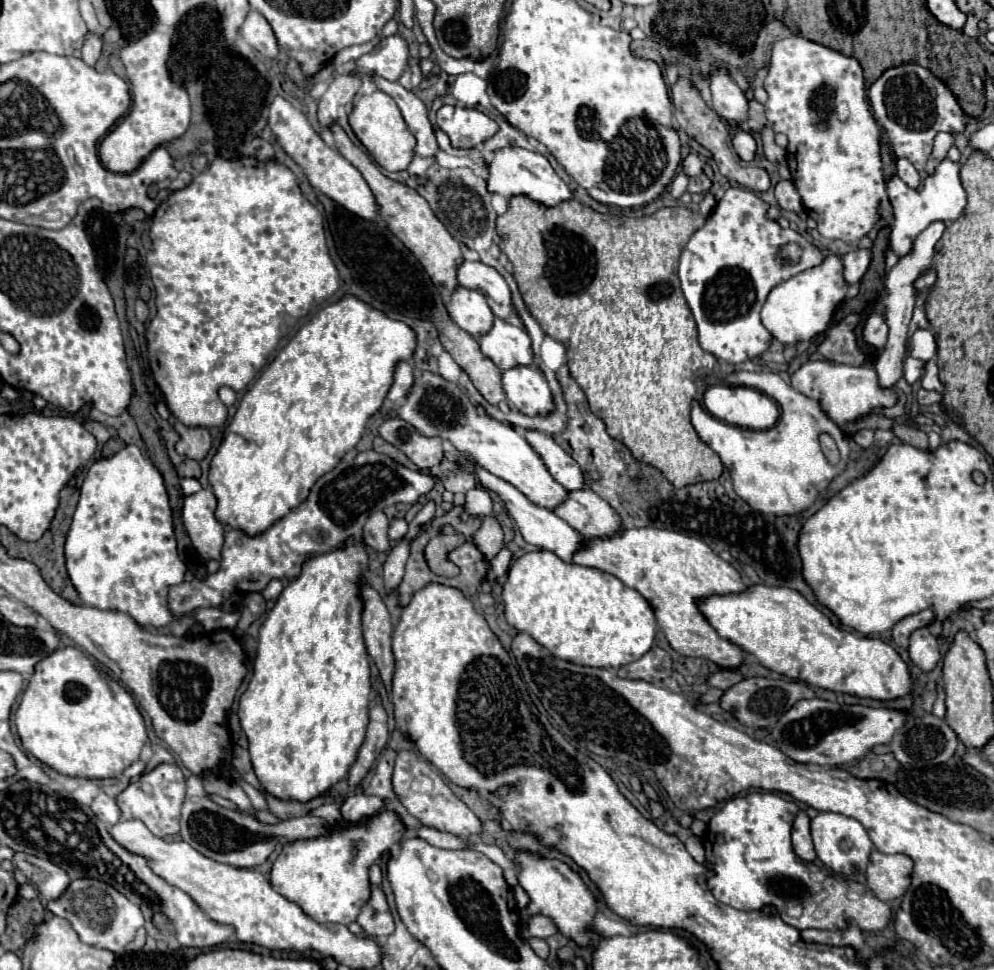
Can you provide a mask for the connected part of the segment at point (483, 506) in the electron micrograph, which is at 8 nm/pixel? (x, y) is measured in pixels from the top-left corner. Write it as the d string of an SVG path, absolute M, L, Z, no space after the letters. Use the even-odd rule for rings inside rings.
M476 487L472 491L466 493L466 503L464 503L464 509L466 509L466 515L492 515L494 513L494 501L492 501L492 495L482 489L482 487Z

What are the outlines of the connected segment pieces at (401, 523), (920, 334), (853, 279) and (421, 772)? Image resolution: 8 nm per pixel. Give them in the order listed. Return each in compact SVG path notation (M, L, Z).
M394 519L390 523L390 531L388 531L390 539L402 539L406 533L408 533L408 523L404 519Z
M926 329L916 331L914 337L908 341L908 345L910 345L912 357L918 357L918 359L922 359L922 361L936 359L938 347L936 347L936 339L934 339L932 331L926 331Z
M856 249L844 255L844 281L848 285L854 285L862 279L862 275L866 273L870 263L870 251L864 249Z
M398 751L392 783L394 783L394 791L400 797L402 805L424 827L446 831L446 833L458 835L462 839L468 839L472 835L482 835L480 819L450 791L450 787L442 779L440 771L436 771L436 767L432 767L432 763L428 763L428 759L424 759L422 755L418 755L414 751Z

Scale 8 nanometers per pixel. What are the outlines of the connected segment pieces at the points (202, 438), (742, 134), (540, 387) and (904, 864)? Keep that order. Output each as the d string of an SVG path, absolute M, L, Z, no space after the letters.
M170 417L170 423L180 433L180 441L178 441L178 449L176 449L178 455L194 459L194 461L202 461L212 447L210 433L202 427L186 427L176 417Z
M738 131L732 137L732 147L734 147L734 151L738 153L738 157L742 161L746 161L746 163L754 161L754 157L756 157L756 141L748 131Z
M514 367L502 371L504 393L510 405L516 405L520 413L528 417L550 415L556 405L552 399L552 391L538 367Z
M874 849L870 853L866 885L878 899L892 901L906 893L912 881L912 871L914 863L908 855L886 855Z

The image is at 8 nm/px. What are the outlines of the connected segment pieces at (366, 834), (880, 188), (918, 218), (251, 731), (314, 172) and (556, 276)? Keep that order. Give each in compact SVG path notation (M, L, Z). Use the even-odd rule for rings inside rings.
M382 811L374 815L368 821L368 825L332 827L328 835L286 843L272 867L272 875L270 875L272 887L280 895L284 895L288 901L296 903L308 917L312 917L318 923L350 925L360 915L360 909L364 907L364 903L368 903L370 899L370 865L376 863L380 855L390 851L390 845L400 843L404 833L406 833L406 825L396 811Z
M790 35L776 41L772 47L764 89L768 93L764 105L768 125L776 133L784 133L790 141L786 159L792 181L802 197L804 211L808 211L808 217L818 223L818 233L826 239L842 239L846 243L862 239L876 225L878 205L886 195L886 183L882 179L880 163L880 127L868 107L860 63L854 57L846 57L816 41Z
M944 159L940 163L940 171L928 175L920 189L910 189L900 177L892 177L888 183L888 193L894 207L894 223L888 245L898 257L912 253L912 243L924 231L924 227L928 227L932 221L948 222L958 219L967 204L967 195L960 182L960 165L952 163L950 159Z
M346 539L342 547L338 547L336 551L328 551L324 555L312 555L310 559L306 559L306 563L302 565L300 575L288 585L284 587L284 591L280 593L280 597L276 599L274 607L270 609L266 621L260 627L260 637L258 637L258 657L254 663L254 675L248 683L248 689L244 691L244 695L240 697L240 709L238 709L238 717L240 717L240 725L248 737L248 751L250 751L250 759L252 759L252 767L256 777L260 779L262 787L266 789L266 793L278 797L278 799L294 799L294 801L310 801L314 797L318 797L320 793L328 791L332 785L336 785L342 777L346 777L350 765L356 759L356 753L364 741L364 733L366 733L366 725L368 725L368 705L370 705L370 661L368 661L368 653L366 653L366 645L364 645L364 637L362 637L362 611L364 611L364 599L360 595L364 583L366 583L366 571L368 571L368 553L364 547L362 539Z
M276 97L270 105L268 125L272 127L280 147L302 167L302 171L306 173L306 177L314 189L328 195L332 201L342 205L346 211L352 211L354 215L360 215L362 219L376 219L378 217L378 203L372 195L372 189L368 187L368 183L360 175L360 171L356 167L352 167L338 151L330 149L322 141L322 137L310 127L310 123L302 111L298 111L284 97Z
M526 195L512 197L510 205L508 205L508 211L504 215L500 215L498 221L496 221L496 231L502 239L500 249L508 255L510 263L514 265L512 275L514 275L514 279L518 283L518 289L520 289L524 301L526 301L526 307L532 313L532 317L540 323L540 327L544 329L546 335L550 335L552 339L566 345L570 375L576 379L576 383L588 395L590 409L606 423L606 429L614 439L622 441L632 451L632 455L636 459L642 459L644 463L650 463L650 465L658 467L674 487L686 487L686 485L700 483L700 481L712 481L712 479L718 479L724 471L724 465L722 465L720 457L698 437L696 429L690 423L692 401L698 401L702 397L704 387L710 383L710 373L708 371L714 371L714 365L718 363L718 359L714 355L706 353L698 345L696 323L694 323L692 311L686 305L686 299L680 291L680 279L676 279L676 263L680 259L680 253L686 247L692 233L696 229L700 229L704 225L704 221L706 219L700 213L694 213L686 207L662 207L652 215L638 217L638 219L636 217L624 217L624 219L620 219L618 225L612 225L608 215L590 209L588 205L584 205L576 199L568 199L568 201L564 201L556 207L544 207L542 203L536 203L534 199L530 199Z

